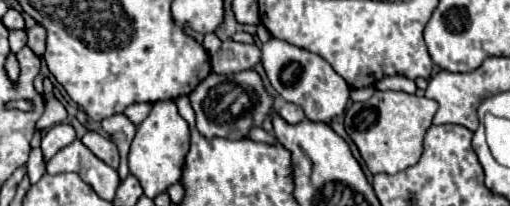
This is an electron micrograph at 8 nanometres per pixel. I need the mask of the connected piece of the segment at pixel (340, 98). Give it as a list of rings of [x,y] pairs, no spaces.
[[[269,38],[269,42],[265,42],[261,46],[261,62],[263,68],[271,80],[271,86],[279,92],[279,96],[285,102],[293,102],[297,106],[303,108],[307,120],[311,122],[325,122],[329,124],[335,116],[343,114],[347,100],[349,100],[349,84],[333,70],[333,66],[323,60],[321,56],[297,48],[289,42],[283,42],[279,38]]]

